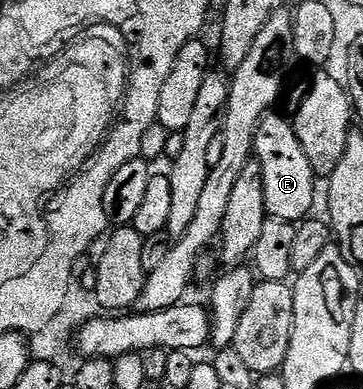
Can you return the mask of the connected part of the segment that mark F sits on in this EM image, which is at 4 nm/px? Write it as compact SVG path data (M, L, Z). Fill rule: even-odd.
M269 112L261 121L255 133L254 161L259 163L263 187L265 188L265 208L268 215L277 220L289 220L296 224L312 213L315 206L315 182L317 175L297 140L295 127L276 112Z

